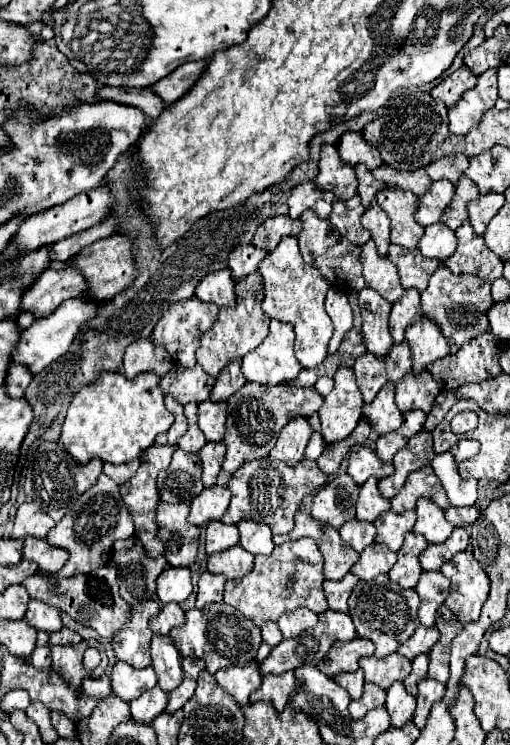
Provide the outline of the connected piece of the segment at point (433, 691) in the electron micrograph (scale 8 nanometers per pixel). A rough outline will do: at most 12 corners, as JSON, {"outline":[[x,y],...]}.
{"outline":[[424,678],[418,684],[418,706],[412,722],[424,728],[436,700],[444,684]]}

